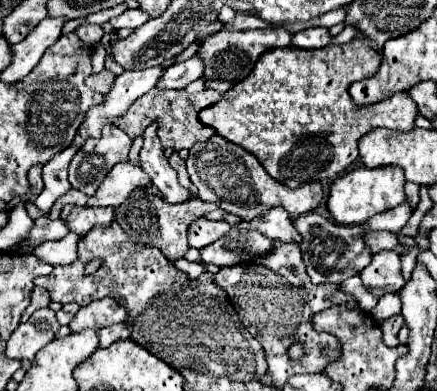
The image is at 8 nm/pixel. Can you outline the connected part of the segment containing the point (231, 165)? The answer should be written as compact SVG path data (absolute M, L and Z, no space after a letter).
M218 134L204 144L196 144L196 148L192 148L190 156L186 158L186 166L188 166L190 180L196 186L196 196L200 200L214 202L218 204L218 208L230 214L236 214L242 220L254 220L256 216L262 216L276 206L282 206L284 210L292 212L292 216L300 216L318 208L324 196L320 182L310 182L292 190L272 180L254 154L224 140Z

